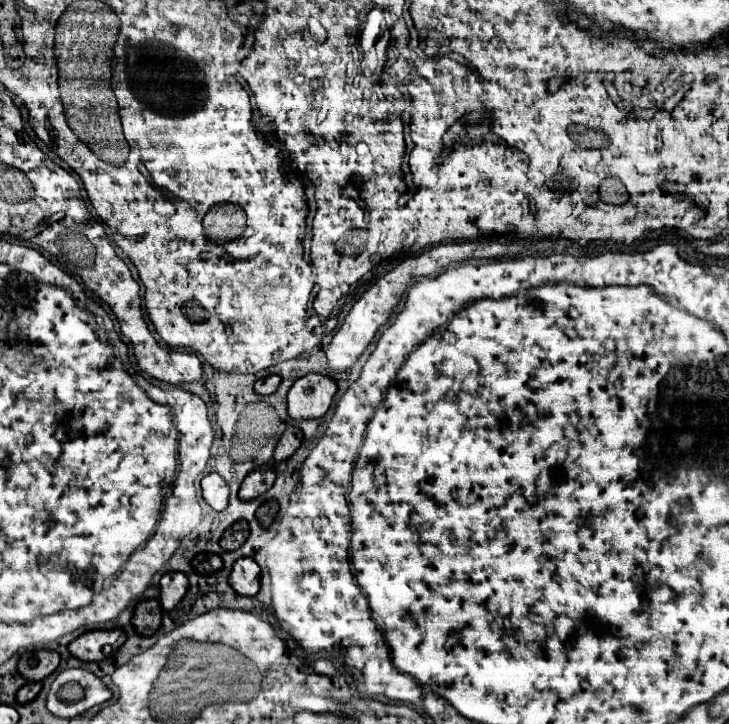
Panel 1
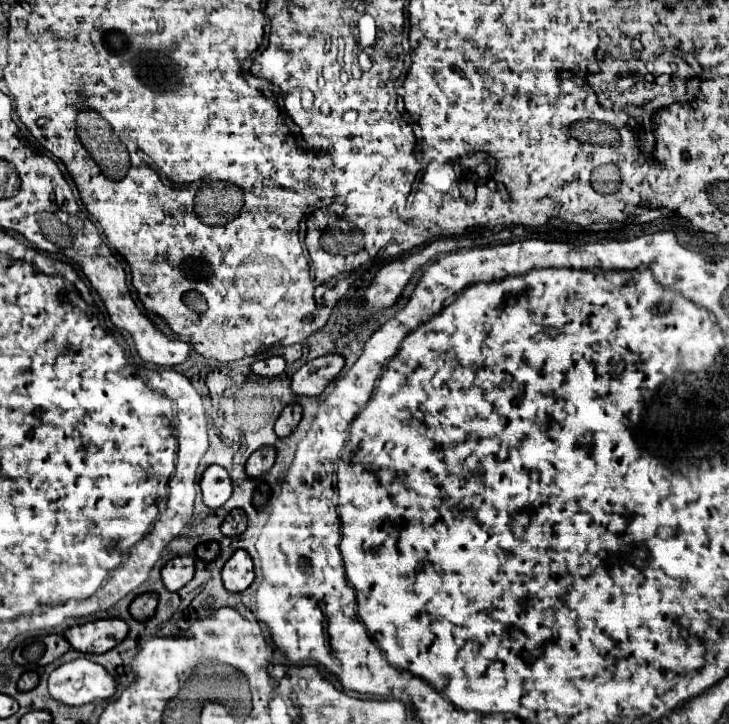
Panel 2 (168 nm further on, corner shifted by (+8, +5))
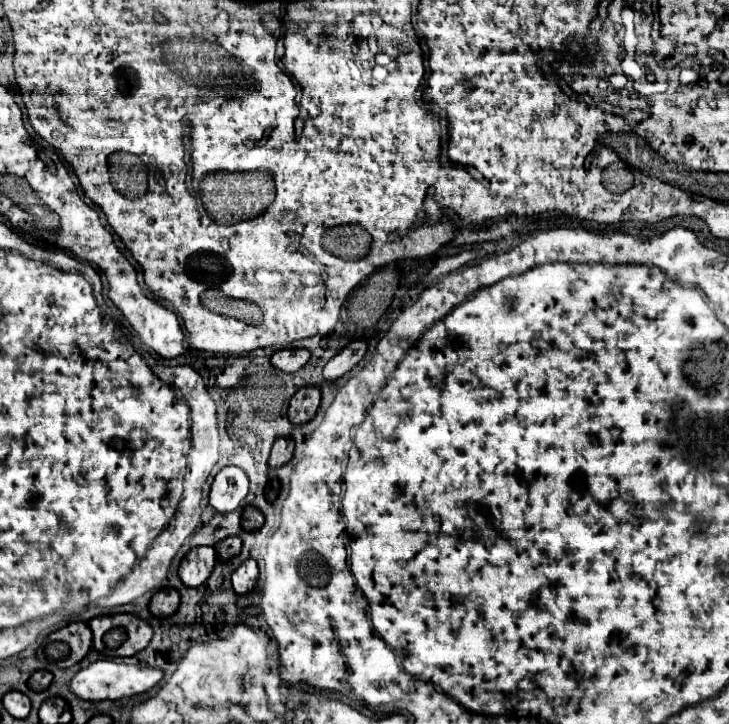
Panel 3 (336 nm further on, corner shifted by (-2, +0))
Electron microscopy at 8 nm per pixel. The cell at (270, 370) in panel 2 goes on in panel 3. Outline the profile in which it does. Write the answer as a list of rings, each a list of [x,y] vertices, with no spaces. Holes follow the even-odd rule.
[[[280,350],[280,352],[274,352],[272,356],[272,366],[276,366],[278,370],[284,370],[284,372],[296,372],[300,370],[310,358],[310,352],[308,350]]]

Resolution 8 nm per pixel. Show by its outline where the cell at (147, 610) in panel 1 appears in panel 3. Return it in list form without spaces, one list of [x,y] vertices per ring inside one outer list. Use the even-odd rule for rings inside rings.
[[[162,588],[152,596],[148,608],[154,616],[166,618],[178,610],[178,604],[180,604],[180,594],[174,588]]]

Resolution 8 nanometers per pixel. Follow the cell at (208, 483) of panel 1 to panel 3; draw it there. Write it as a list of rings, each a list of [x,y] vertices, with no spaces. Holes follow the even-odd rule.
[[[226,466],[222,468],[210,490],[210,506],[214,506],[218,512],[232,512],[240,506],[240,502],[248,494],[248,476],[238,466]]]

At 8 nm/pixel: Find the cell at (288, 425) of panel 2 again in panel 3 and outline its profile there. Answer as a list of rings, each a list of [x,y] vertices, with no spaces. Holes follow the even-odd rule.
[[[304,386],[296,392],[296,398],[290,400],[288,408],[288,420],[292,424],[306,424],[314,418],[316,410],[320,406],[320,390],[314,386]]]

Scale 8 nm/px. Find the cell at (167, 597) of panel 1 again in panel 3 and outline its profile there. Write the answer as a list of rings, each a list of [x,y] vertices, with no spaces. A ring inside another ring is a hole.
[[[210,546],[192,548],[178,568],[178,576],[188,588],[198,588],[208,580],[216,564],[216,552]]]

